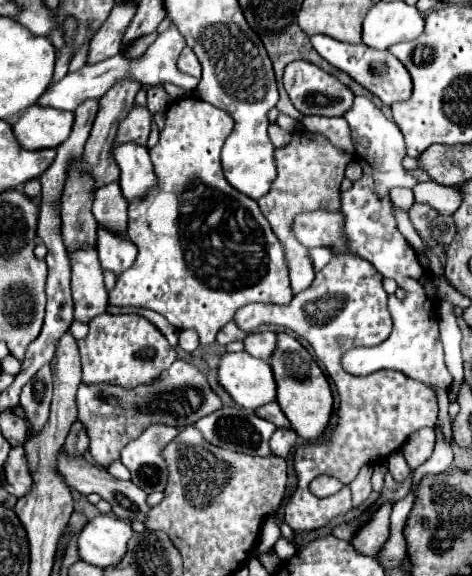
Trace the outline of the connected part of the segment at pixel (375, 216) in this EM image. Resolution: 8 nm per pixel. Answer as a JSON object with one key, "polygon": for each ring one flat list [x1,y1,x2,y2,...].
{"polygon":[[356,97,354,105,344,113,344,119,348,121,352,131,356,159,364,169,362,179,356,181,350,191,342,193,342,235,346,239,346,251,350,255,370,261,384,277,394,279,398,287,404,287,408,291,406,299,399,300,395,294,388,296,388,309,394,319,394,329,390,337,380,347,348,351,348,355,344,355,344,369,352,375,368,375,378,369,396,369,410,379,422,381,432,391,448,391,452,385,452,375,444,365,442,341,434,315,438,297,432,287,432,279,424,275,424,271,418,267,414,249,396,229,392,203,388,199,390,187,412,189,418,185,418,181,402,167,402,157,406,155,402,133,396,123,386,119,384,113,366,97]]}

